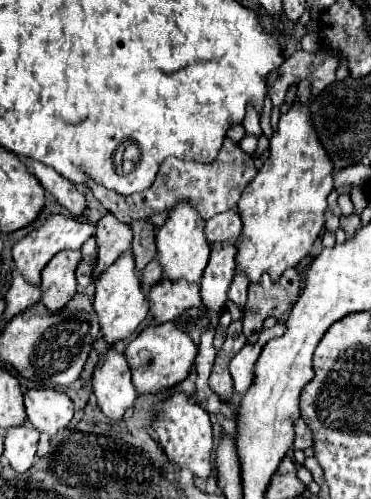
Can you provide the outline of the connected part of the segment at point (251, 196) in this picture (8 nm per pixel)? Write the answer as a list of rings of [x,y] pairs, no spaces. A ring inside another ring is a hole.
[[[292,103],[288,113],[280,117],[278,129],[270,139],[268,161],[238,201],[242,233],[234,243],[236,273],[246,275],[250,283],[260,283],[262,273],[268,273],[276,283],[286,269],[296,267],[310,253],[324,229],[326,197],[334,189],[332,183],[330,159],[326,159],[326,153],[318,147],[318,139],[314,139],[314,131],[310,131],[306,105]]]

